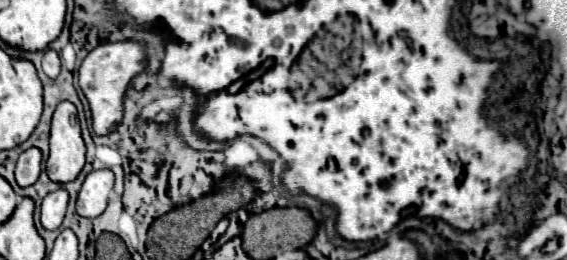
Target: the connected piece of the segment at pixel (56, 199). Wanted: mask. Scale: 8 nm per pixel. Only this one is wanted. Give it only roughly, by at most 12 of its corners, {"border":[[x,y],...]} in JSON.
{"border":[[59,188],[41,204],[41,224],[57,230],[67,212],[69,192]]}

